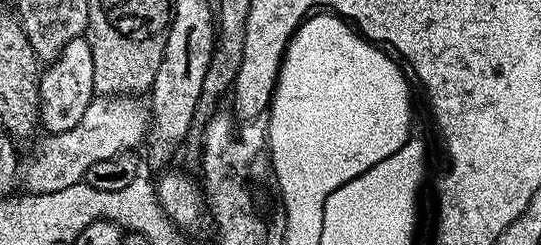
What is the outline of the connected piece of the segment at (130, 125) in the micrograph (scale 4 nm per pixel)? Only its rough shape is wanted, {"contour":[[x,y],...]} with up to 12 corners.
{"contour":[[95,96],[21,162],[27,194],[64,191],[147,140],[141,96]]}

